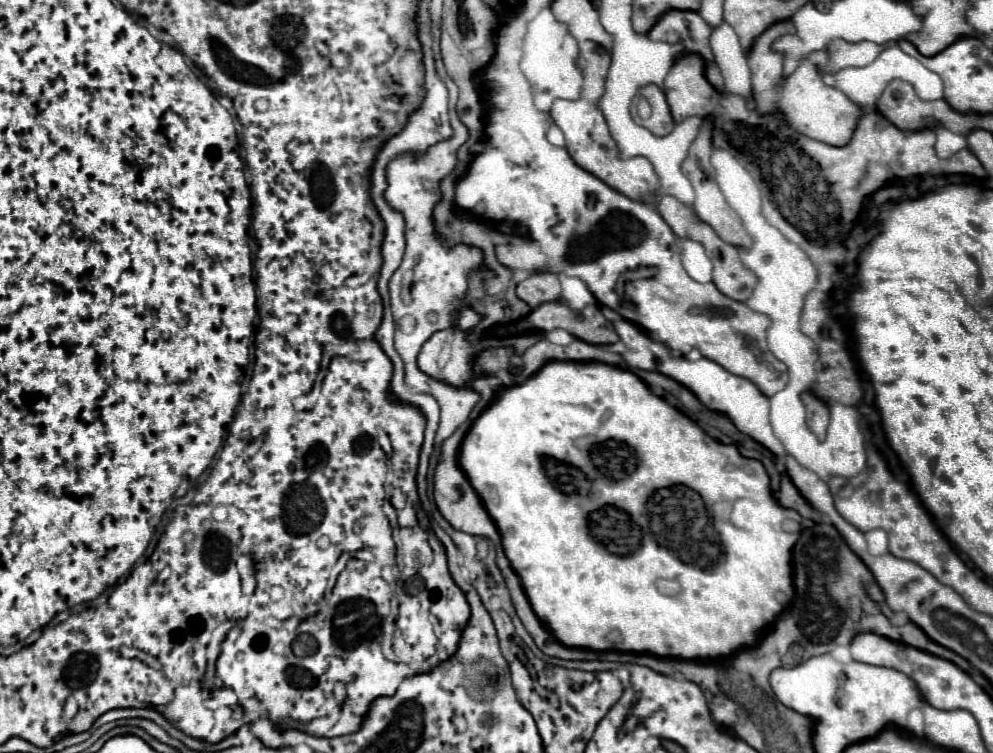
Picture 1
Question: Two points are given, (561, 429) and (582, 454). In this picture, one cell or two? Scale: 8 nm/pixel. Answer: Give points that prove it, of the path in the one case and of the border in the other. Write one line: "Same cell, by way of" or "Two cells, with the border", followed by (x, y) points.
Same cell, by way of (581, 455)

